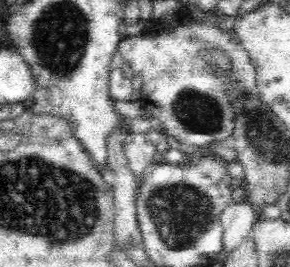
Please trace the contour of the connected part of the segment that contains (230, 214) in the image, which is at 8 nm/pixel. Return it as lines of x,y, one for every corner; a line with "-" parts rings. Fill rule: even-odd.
245,199
230,200
220,217
223,228
223,248
226,251
234,250
245,236
251,234
257,216
261,216
259,210

